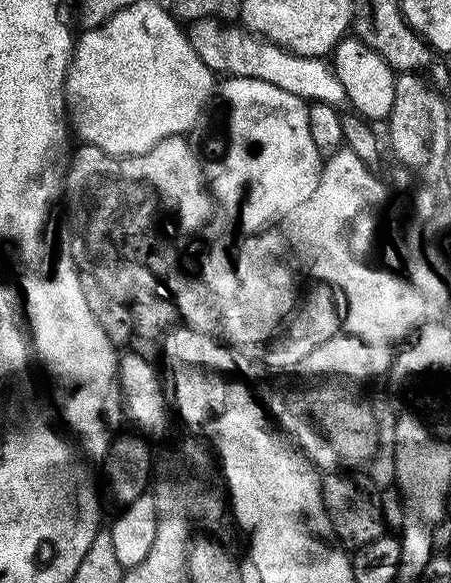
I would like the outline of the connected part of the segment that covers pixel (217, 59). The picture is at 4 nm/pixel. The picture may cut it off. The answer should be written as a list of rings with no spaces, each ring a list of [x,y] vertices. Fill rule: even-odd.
[[[212,17],[193,22],[189,26],[188,36],[196,55],[200,55],[215,75],[264,79],[264,83],[276,83],[280,91],[288,91],[307,103],[319,101],[335,107],[347,104],[340,79],[336,79],[333,68],[321,57],[301,57],[290,53],[267,37],[259,37],[237,24],[223,23]]]

